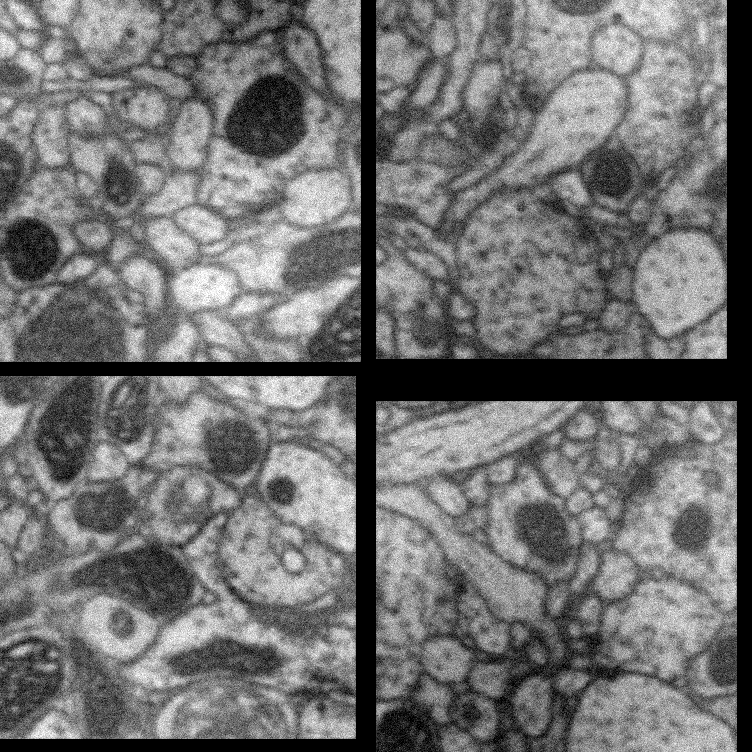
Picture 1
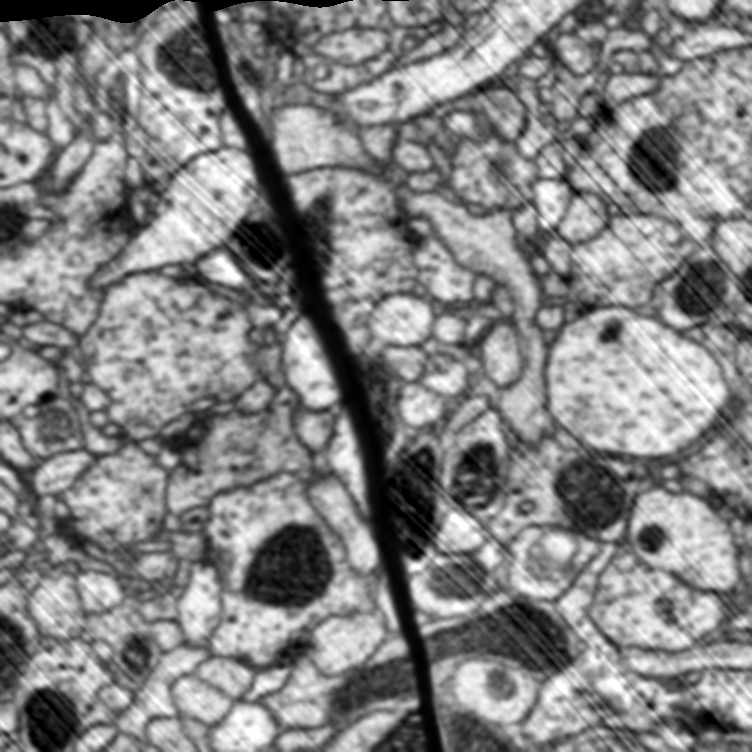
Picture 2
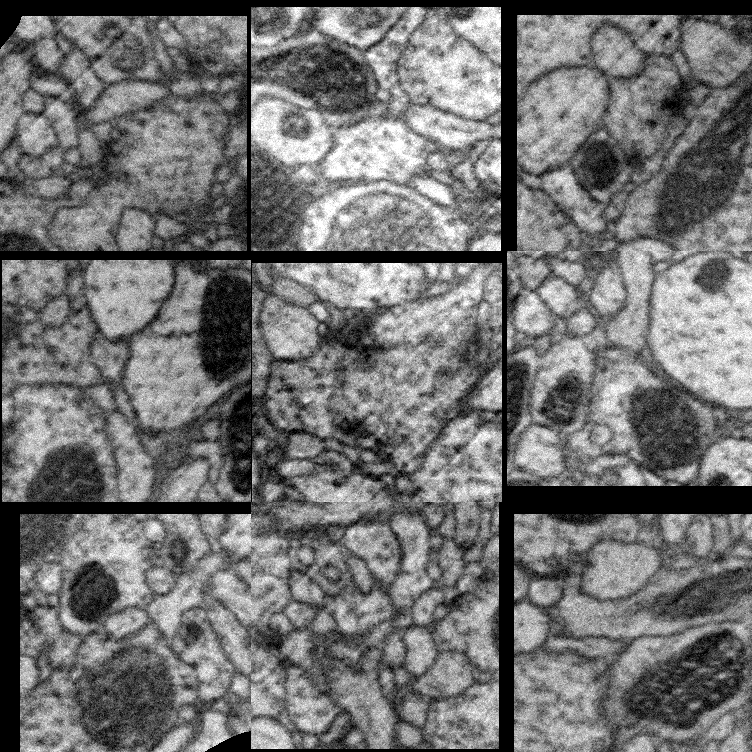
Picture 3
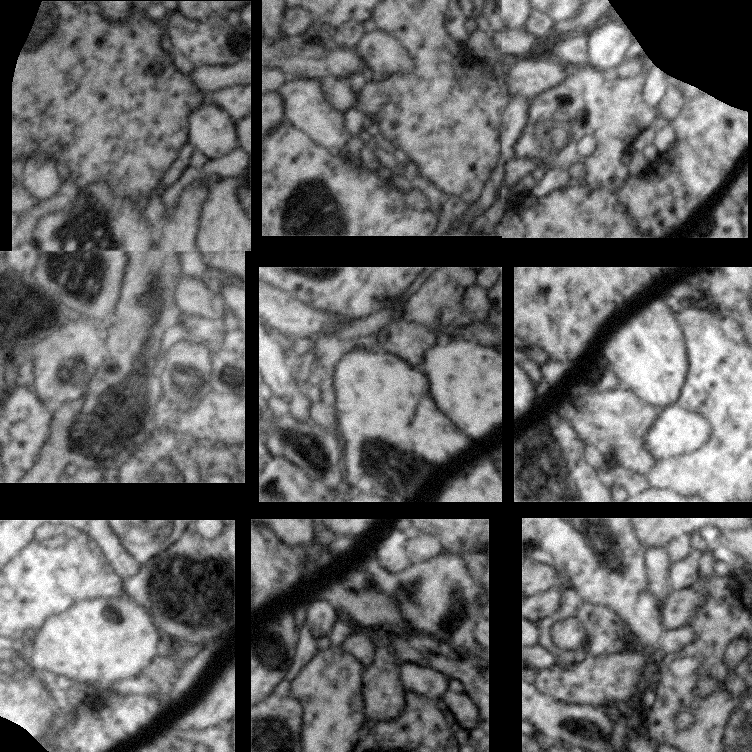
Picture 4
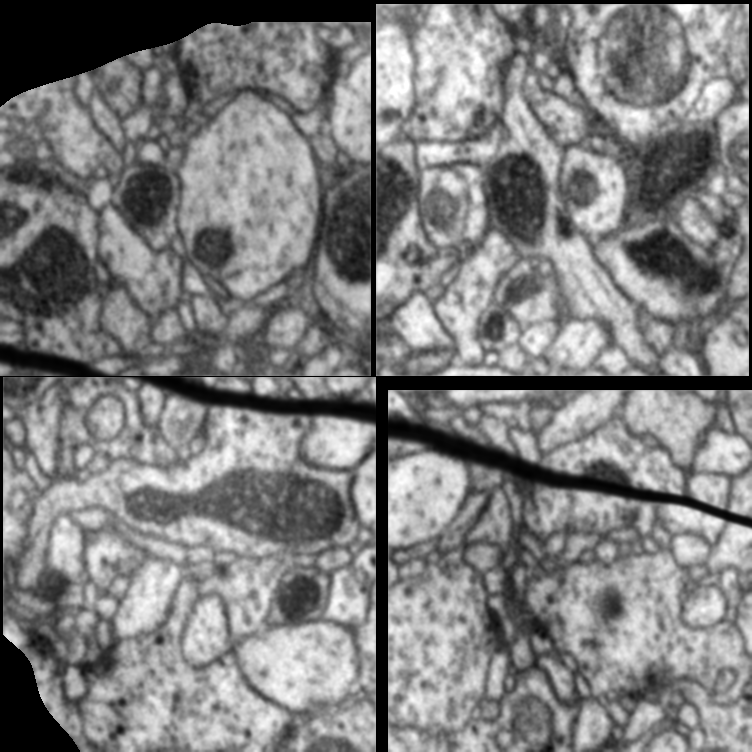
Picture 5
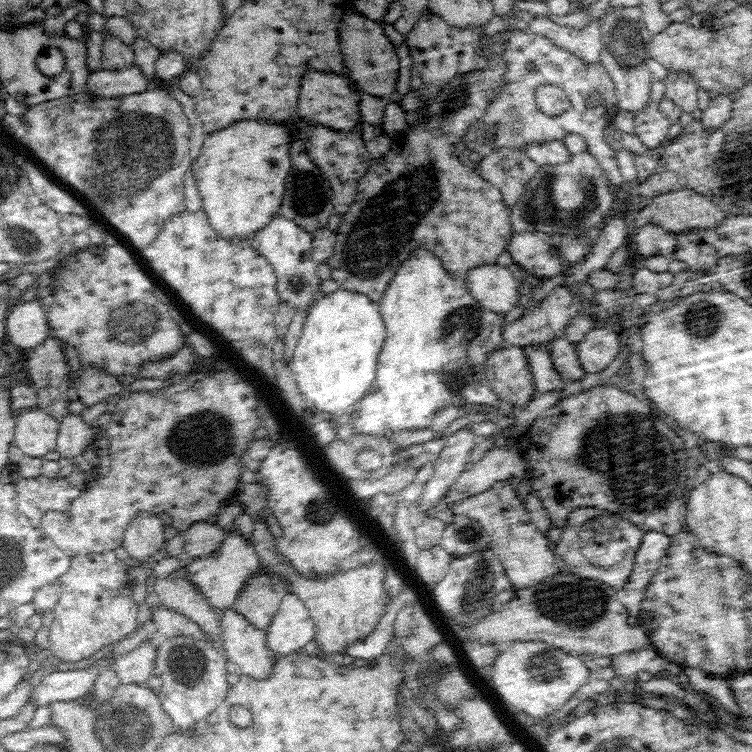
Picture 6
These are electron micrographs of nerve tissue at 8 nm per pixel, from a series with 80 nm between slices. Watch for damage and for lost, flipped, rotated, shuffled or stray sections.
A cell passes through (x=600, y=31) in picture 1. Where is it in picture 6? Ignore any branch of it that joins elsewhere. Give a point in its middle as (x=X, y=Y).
(x=326, y=98)

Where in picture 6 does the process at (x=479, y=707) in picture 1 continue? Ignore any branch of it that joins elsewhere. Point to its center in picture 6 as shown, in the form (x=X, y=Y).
(x=547, y=380)

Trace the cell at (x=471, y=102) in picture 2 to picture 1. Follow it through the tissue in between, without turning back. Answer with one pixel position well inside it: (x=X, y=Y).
(x=559, y=471)

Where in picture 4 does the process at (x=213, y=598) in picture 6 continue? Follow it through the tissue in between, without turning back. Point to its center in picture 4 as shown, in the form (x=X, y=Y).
(x=306, y=109)

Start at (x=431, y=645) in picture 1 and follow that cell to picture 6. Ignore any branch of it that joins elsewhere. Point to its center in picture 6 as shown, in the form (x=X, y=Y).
(x=496, y=287)

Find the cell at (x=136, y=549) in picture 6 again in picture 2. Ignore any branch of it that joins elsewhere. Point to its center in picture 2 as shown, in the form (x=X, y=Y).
(x=97, y=591)

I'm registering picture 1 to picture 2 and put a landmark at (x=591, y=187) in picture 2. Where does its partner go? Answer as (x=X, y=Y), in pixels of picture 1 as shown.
(x=629, y=551)

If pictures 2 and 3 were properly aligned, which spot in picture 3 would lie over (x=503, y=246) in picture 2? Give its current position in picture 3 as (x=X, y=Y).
(x=364, y=686)

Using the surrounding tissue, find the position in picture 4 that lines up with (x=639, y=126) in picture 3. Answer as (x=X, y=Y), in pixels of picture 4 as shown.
(x=605, y=420)

